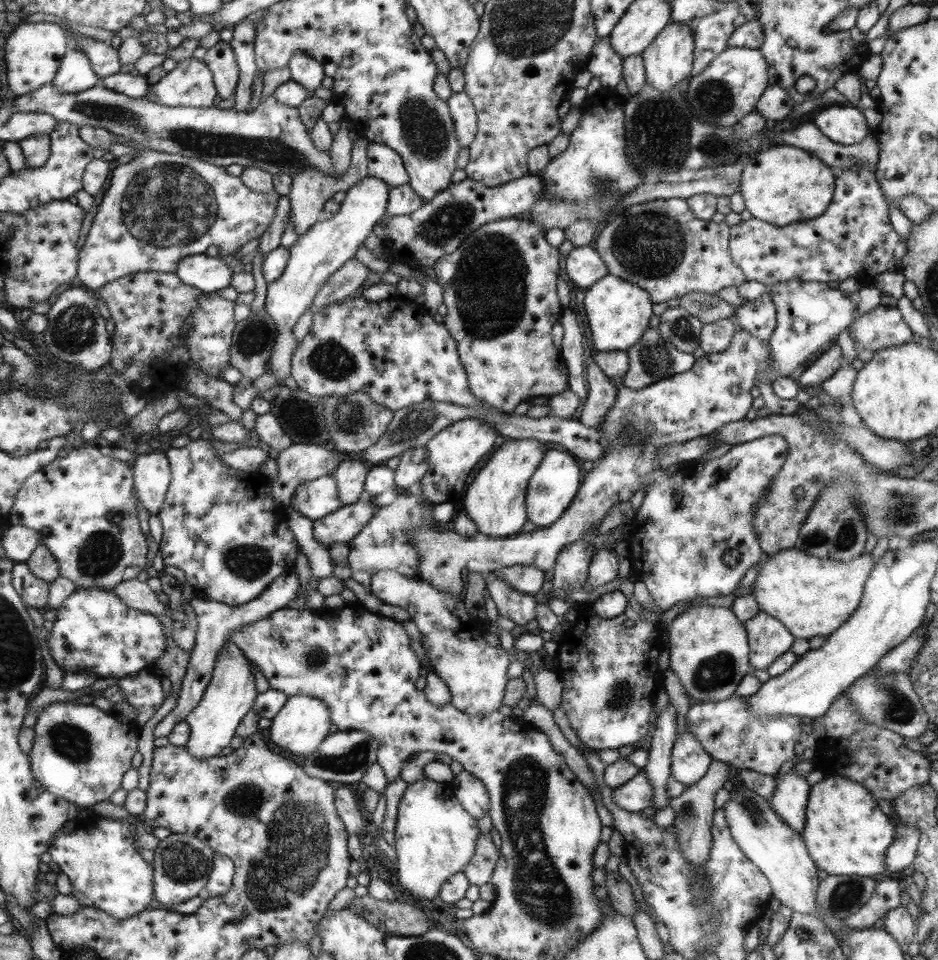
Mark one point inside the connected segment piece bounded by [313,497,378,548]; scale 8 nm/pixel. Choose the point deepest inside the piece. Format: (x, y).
(343, 525)

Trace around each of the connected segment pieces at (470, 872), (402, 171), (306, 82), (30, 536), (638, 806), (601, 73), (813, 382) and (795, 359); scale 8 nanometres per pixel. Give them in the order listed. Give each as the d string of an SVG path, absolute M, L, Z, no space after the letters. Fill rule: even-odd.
M481 834L477 840L477 849L473 860L464 869L464 875L470 884L481 887L491 882L496 863L500 856L499 841L494 834Z
M369 143L368 174L383 180L390 188L409 184L409 172L404 166L402 157L385 144Z
M298 51L296 55L292 55L288 68L291 72L291 78L305 88L307 96L314 97L314 92L320 88L326 75L322 65L306 53Z
M12 525L4 538L9 558L18 563L28 563L41 546L40 534L26 526Z
M642 770L626 784L614 788L613 799L626 810L640 813L653 804L653 786Z
M600 37L594 55L588 62L588 72L596 76L604 91L615 89L623 79L623 60L612 50L608 37Z
M835 344L827 351L824 351L820 357L815 359L802 375L798 378L800 385L818 386L820 383L828 380L842 365L844 357L842 356L842 349L840 345Z
M792 279L777 282L769 289L772 302L778 308L778 321L775 332L769 341L769 370L775 378L788 377L810 354L814 354L821 346L827 346L830 340L835 340L840 331L850 327L855 309L854 296L846 296L840 289L832 289L825 282L801 281Z

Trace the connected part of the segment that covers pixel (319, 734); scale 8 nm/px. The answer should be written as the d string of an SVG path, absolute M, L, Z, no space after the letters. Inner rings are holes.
M298 694L290 696L287 704L271 720L270 742L279 746L280 750L288 750L298 756L308 756L323 744L330 734L330 728L332 728L331 711L328 710L325 702L313 696Z

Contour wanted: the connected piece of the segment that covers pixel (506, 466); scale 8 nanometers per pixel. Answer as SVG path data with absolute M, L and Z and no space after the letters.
M510 440L496 450L492 459L481 468L468 485L462 510L473 520L481 534L498 536L518 535L527 520L527 488L532 476L539 469L550 446L536 440Z

